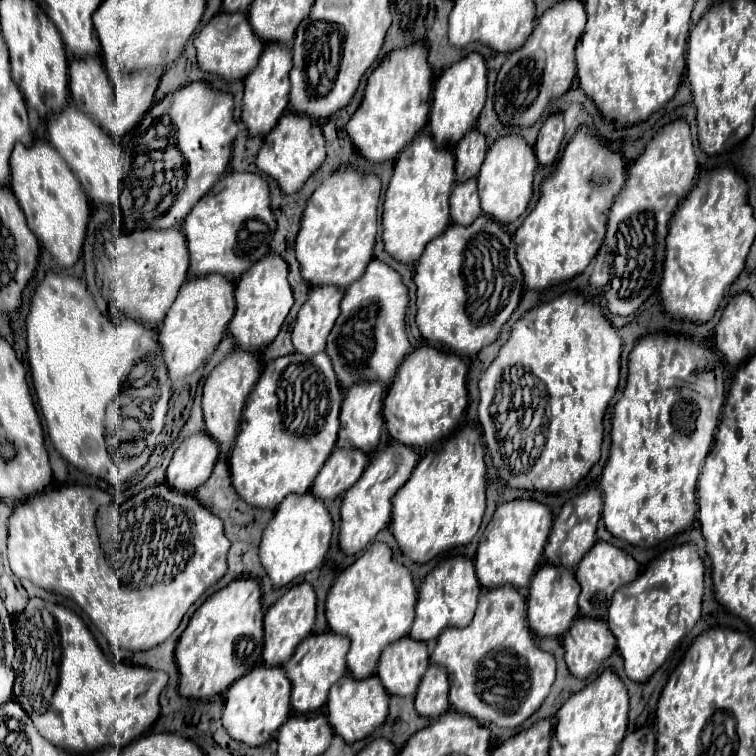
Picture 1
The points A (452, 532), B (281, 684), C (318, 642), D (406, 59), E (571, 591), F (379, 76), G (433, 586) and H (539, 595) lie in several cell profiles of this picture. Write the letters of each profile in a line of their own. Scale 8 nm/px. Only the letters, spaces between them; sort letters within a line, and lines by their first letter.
A
B
C
D F
E H
G

